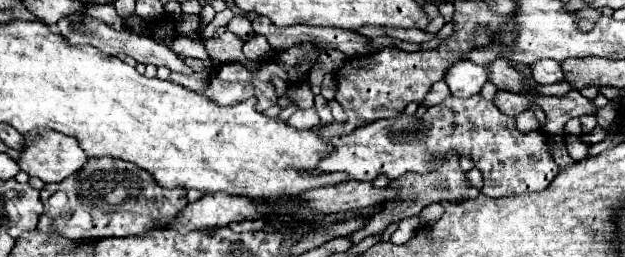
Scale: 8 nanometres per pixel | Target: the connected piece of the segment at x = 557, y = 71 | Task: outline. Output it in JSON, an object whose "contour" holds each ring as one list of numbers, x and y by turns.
{"contour":[[538,61,532,65,532,79,536,83,560,83,564,81,564,69,556,61]]}

